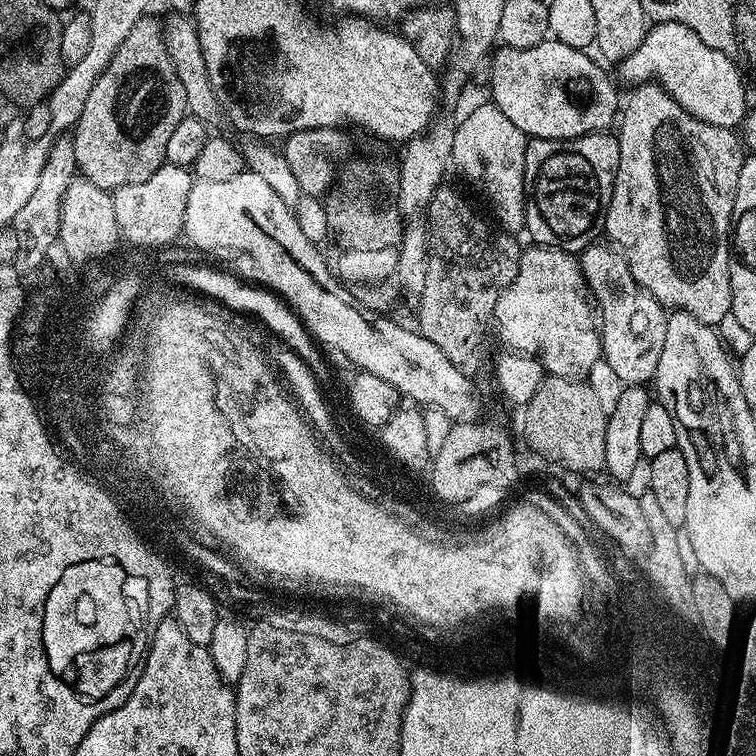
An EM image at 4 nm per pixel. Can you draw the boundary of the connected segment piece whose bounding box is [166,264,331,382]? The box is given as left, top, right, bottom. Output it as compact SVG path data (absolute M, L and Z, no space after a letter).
M174 264L167 268L166 276L174 283L172 284L174 286L194 291L209 299L213 299L215 302L227 305L232 311L249 314L251 317L254 317L265 329L283 341L289 349L296 353L296 355L300 356L302 361L312 369L318 381L324 382L324 379L329 376L331 367L325 356L323 358L320 354L321 349L319 345L316 344L312 336L309 335L308 329L304 327L300 317L288 308L275 293L263 287L260 287L260 289L244 284L242 281L226 272L206 268L204 266Z

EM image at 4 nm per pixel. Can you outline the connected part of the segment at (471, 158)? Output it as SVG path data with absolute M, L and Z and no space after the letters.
M491 102L480 104L464 121L456 124L454 134L454 144L451 163L464 171L464 176L468 180L480 180L484 188L492 195L492 200L496 203L496 208L500 211L500 216L509 224L509 229L524 228L524 205L526 203L526 185L524 182L524 163L526 162L526 150L528 149L529 137L524 135L502 110L498 110L496 105Z

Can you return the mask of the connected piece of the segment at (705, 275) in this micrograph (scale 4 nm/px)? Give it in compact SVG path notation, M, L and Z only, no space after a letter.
M649 82L639 84L631 89L628 101L623 101L622 111L618 116L618 139L620 142L620 161L616 167L616 180L612 183L612 201L608 204L608 211L604 213L602 221L603 231L608 232L607 239L622 253L628 261L630 274L647 290L655 300L664 305L665 309L677 312L689 312L698 322L719 326L722 318L726 318L732 311L732 291L730 290L730 274L728 262L730 259L730 229L732 226L732 207L738 190L738 170L742 170L746 159L746 148L741 137L731 128L710 126L698 118L694 118L669 92L665 92L659 84Z

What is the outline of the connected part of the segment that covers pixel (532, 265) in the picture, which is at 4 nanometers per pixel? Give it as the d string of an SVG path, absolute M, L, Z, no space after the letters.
M531 247L521 251L518 274L498 298L496 332L505 349L536 357L545 373L587 377L590 366L602 358L602 353L598 320L579 259L563 248Z

